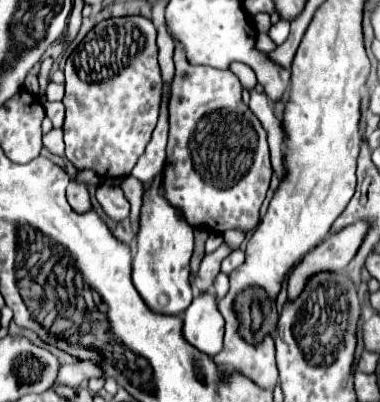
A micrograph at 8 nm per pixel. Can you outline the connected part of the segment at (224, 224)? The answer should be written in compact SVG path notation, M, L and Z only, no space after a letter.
M174 40L174 64L176 64L176 84L172 82L172 98L170 98L170 104L168 104L170 132L168 132L166 164L164 164L164 172L162 172L164 196L166 196L168 204L172 204L176 210L182 212L182 216L188 220L188 224L192 228L206 228L208 232L214 232L214 234L222 234L222 232L232 230L232 228L242 230L242 232L250 232L260 222L260 206L262 206L262 202L266 198L266 192L270 188L270 178L272 178L270 154L268 154L268 144L266 144L266 130L262 128L260 120L252 114L252 110L242 102L242 84L230 70L214 70L210 66L192 66L186 60L184 48L182 48L182 44L178 44L178 40Z

